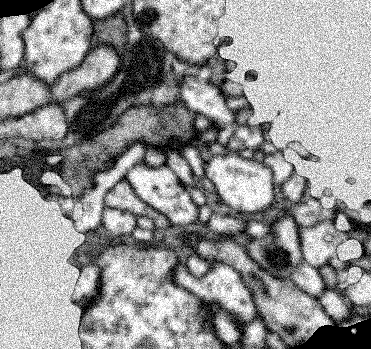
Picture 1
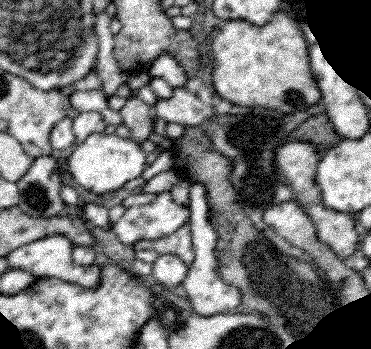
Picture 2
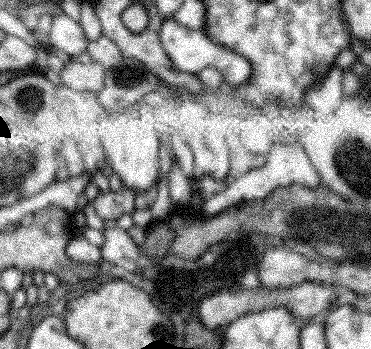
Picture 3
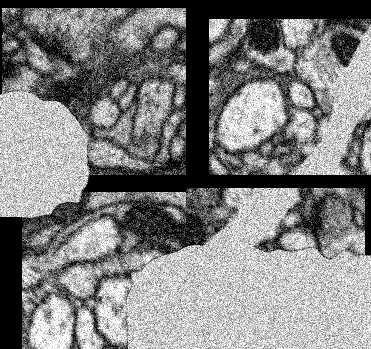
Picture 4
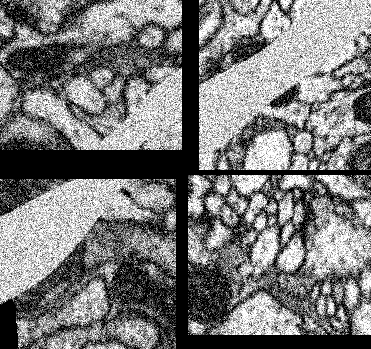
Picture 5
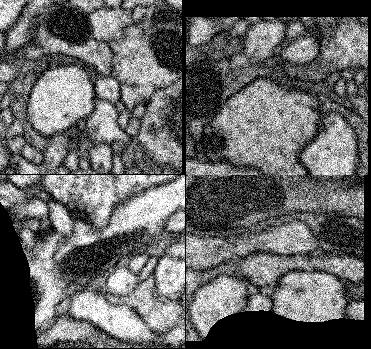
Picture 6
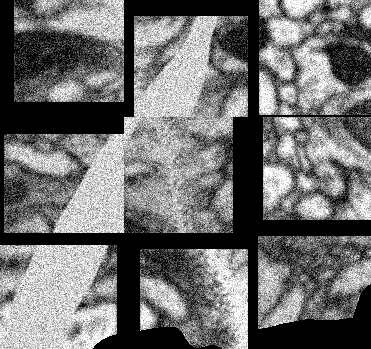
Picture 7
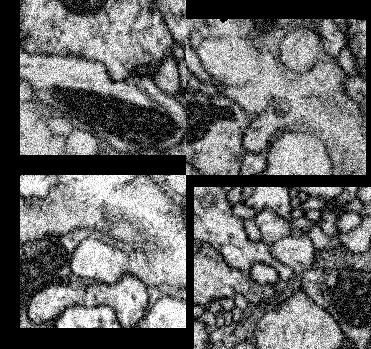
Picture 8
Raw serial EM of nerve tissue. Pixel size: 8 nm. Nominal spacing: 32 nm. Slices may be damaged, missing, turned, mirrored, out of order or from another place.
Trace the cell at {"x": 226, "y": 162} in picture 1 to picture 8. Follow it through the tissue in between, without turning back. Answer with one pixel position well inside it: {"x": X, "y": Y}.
{"x": 293, "y": 164}

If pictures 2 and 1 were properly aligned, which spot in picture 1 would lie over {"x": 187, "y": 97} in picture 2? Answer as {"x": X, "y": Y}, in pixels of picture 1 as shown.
{"x": 216, "y": 91}

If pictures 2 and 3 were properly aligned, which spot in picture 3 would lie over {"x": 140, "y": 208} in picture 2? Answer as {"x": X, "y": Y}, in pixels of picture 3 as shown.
{"x": 187, "y": 141}

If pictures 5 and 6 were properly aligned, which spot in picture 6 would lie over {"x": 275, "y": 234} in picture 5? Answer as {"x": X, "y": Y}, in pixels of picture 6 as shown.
{"x": 275, "y": 29}

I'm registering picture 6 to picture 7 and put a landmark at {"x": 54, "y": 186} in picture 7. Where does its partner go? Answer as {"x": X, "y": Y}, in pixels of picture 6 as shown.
{"x": 313, "y": 187}

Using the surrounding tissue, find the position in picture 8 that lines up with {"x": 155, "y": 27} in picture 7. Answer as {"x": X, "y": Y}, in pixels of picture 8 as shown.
{"x": 28, "y": 59}

